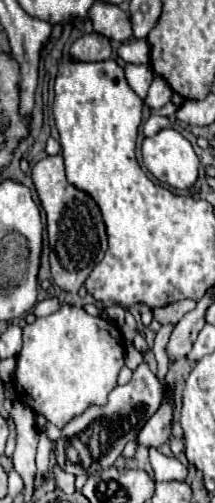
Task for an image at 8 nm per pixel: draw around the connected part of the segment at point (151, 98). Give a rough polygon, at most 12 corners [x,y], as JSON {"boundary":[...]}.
{"boundary":[[156,77],[148,89],[144,105],[160,109],[170,101],[172,89]]}

